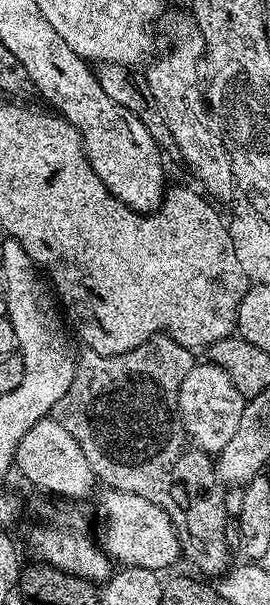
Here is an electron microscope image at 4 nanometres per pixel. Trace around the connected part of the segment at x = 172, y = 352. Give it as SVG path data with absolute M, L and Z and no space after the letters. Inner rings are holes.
M156 334L150 340L138 344L138 348L130 348L130 352L122 352L118 356L102 356L98 352L88 350L77 357L74 380L70 384L70 388L66 388L66 396L62 396L62 400L58 400L54 417L58 424L66 428L66 431L70 432L75 440L78 440L78 445L82 448L87 463L90 464L90 468L94 468L97 483L103 484L110 490L121 490L127 494L142 496L142 500L150 500L150 504L162 508L162 512L166 512L166 516L170 516L176 534L180 537L180 549L183 557L189 558L202 573L220 576L230 566L230 561L228 562L228 502L224 499L225 487L218 480L213 459L205 454L199 446L192 445L188 435L185 434L184 425L180 423L180 409L178 408L178 392L182 388L182 380L186 380L186 372L190 372L193 368L194 359L192 358L194 358L193 351L170 340L164 334Z

